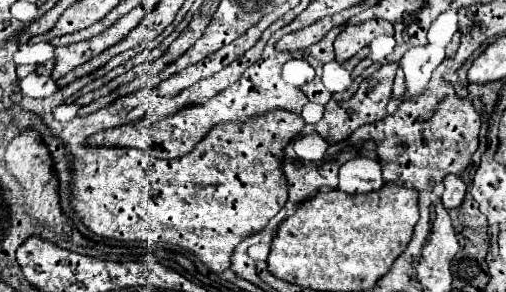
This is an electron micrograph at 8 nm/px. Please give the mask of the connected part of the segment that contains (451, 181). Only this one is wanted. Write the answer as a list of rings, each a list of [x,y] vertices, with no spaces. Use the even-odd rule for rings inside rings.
[[[447,175],[443,179],[443,185],[445,185],[445,191],[443,191],[443,205],[447,209],[453,209],[453,207],[459,207],[463,197],[465,197],[465,191],[467,191],[467,185],[463,183],[463,179],[459,175]]]

